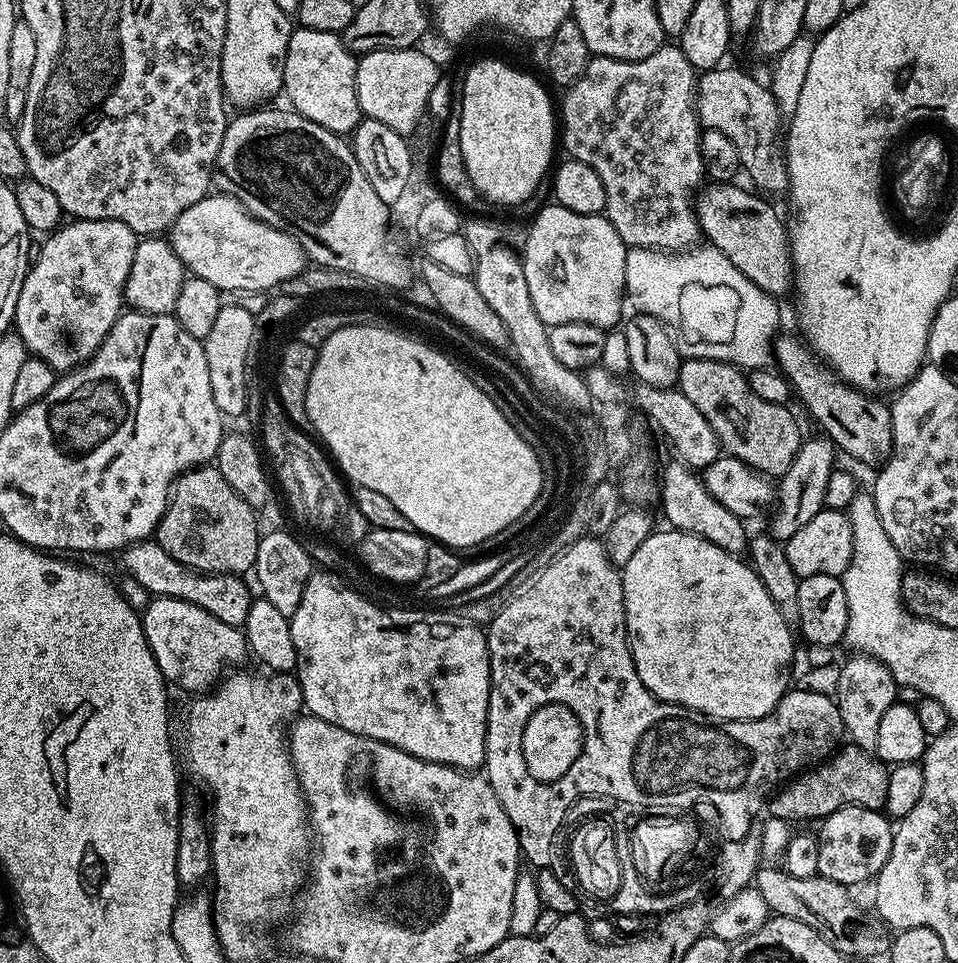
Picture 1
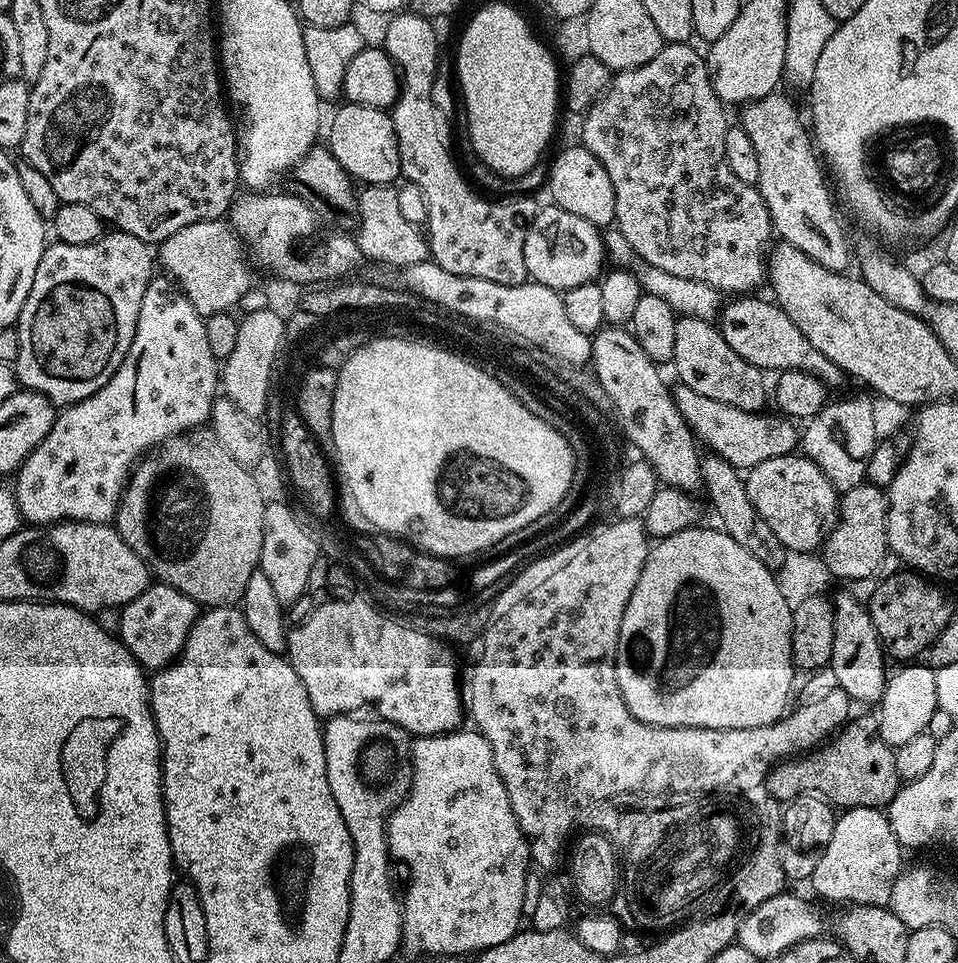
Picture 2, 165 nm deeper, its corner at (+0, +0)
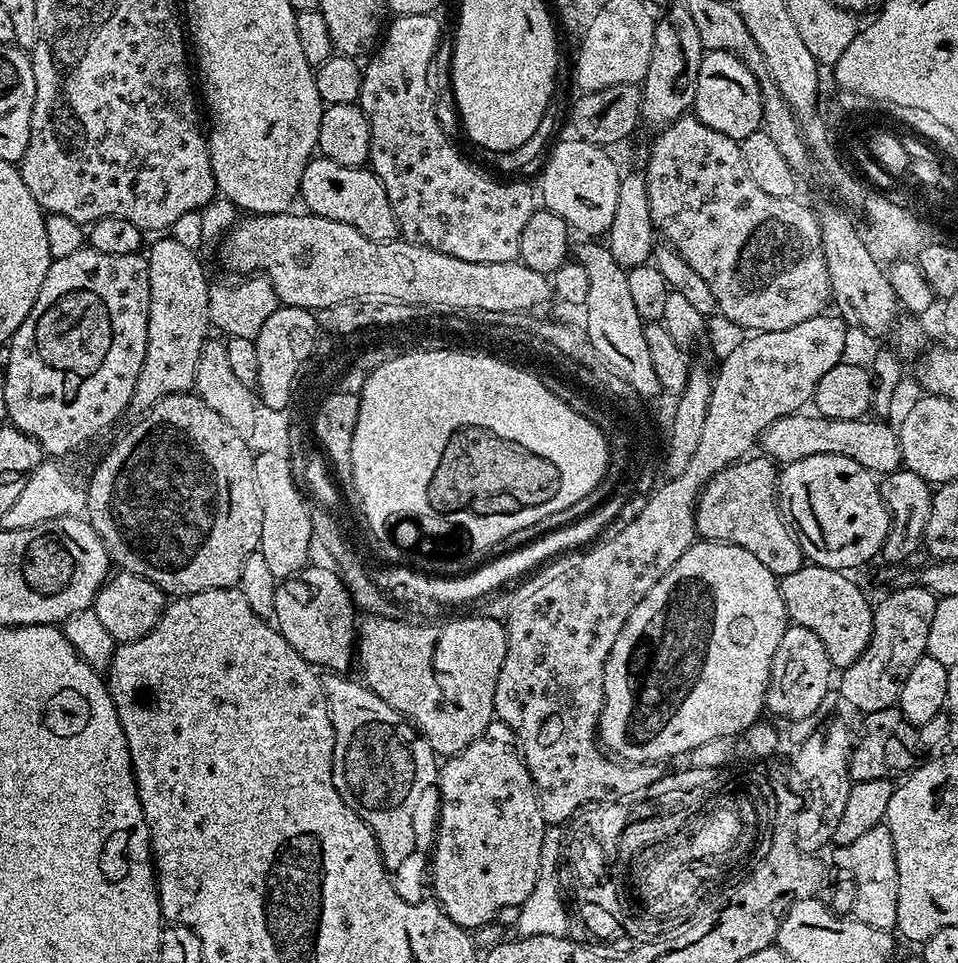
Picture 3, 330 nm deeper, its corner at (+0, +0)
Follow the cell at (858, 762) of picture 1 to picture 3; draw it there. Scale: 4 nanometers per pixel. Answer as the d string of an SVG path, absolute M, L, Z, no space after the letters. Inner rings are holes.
M893 706L886 710L869 712L863 717L863 720L864 733L858 736L852 750L852 756L848 759L848 770L853 781L892 780L903 777L917 767L922 756L920 734L917 725L911 724L901 714L899 707Z

